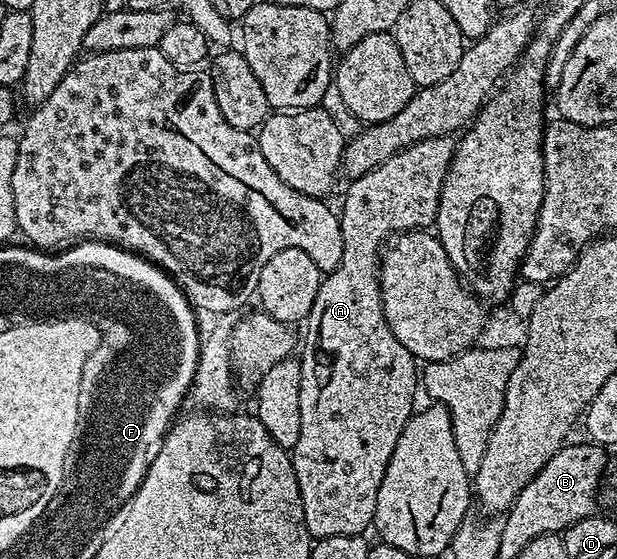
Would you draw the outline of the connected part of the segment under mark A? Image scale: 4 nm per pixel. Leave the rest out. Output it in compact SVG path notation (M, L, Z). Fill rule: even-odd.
M452 136L432 137L423 139L414 145L408 145L400 149L391 159L379 163L371 171L367 171L361 177L352 178L348 182L349 190L345 193L345 202L339 208L341 219L341 230L343 231L343 257L339 259L339 267L335 267L324 274L319 295L315 295L315 303L311 307L308 317L303 322L305 328L305 342L299 345L299 360L301 362L301 382L299 383L299 443L291 450L293 458L293 470L299 487L299 495L303 503L303 519L305 520L305 531L310 538L320 539L323 537L334 537L335 535L351 535L352 537L364 534L365 528L373 525L373 512L379 495L379 487L383 483L383 475L387 471L387 463L395 451L395 443L399 443L399 435L403 435L403 427L409 422L415 412L413 396L419 393L419 361L413 356L399 339L391 331L389 324L385 322L385 312L381 306L381 283L379 280L379 266L381 255L387 242L398 231L411 229L428 230L436 222L437 208L439 207L439 195L443 187L443 179L449 170L449 164L453 158L455 141Z

